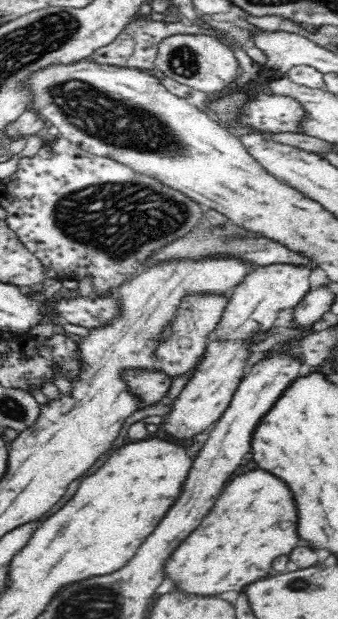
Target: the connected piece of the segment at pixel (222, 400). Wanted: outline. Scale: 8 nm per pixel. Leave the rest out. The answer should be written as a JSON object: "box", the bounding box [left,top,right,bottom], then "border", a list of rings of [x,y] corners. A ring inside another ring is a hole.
{"box":[160,263,311,442],"border":[[[273,263],[257,266],[235,286],[224,307],[221,321],[208,341],[204,359],[174,402],[173,411],[164,417],[160,435],[188,442],[222,416],[253,363],[253,355],[248,348],[255,344],[259,334],[274,332],[273,323],[280,311],[295,308],[307,295],[310,290],[309,275],[311,268],[307,265]]]}

